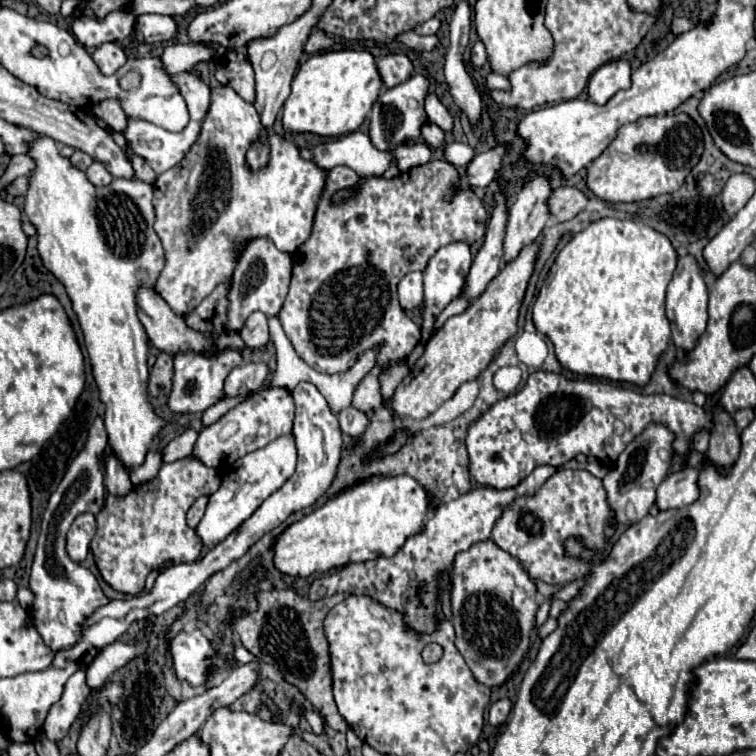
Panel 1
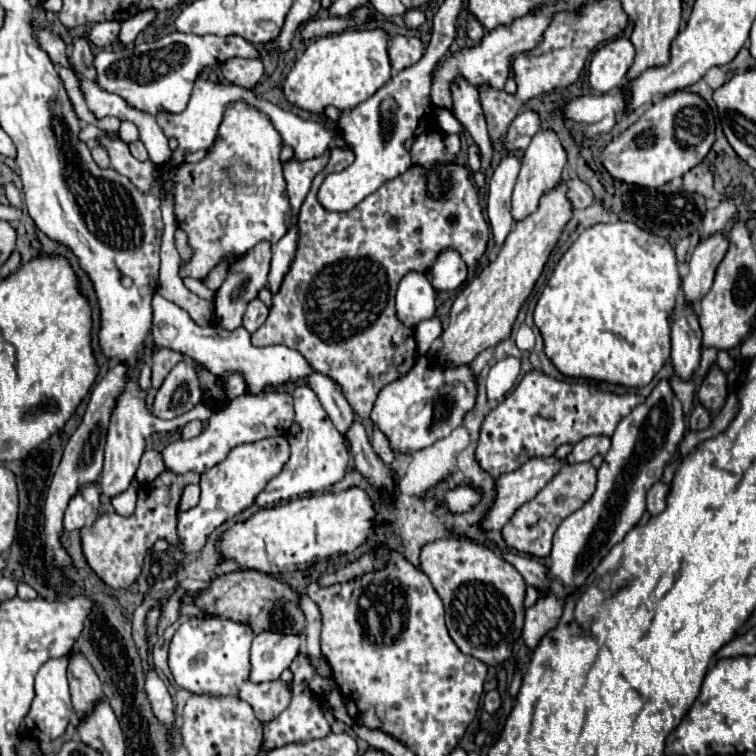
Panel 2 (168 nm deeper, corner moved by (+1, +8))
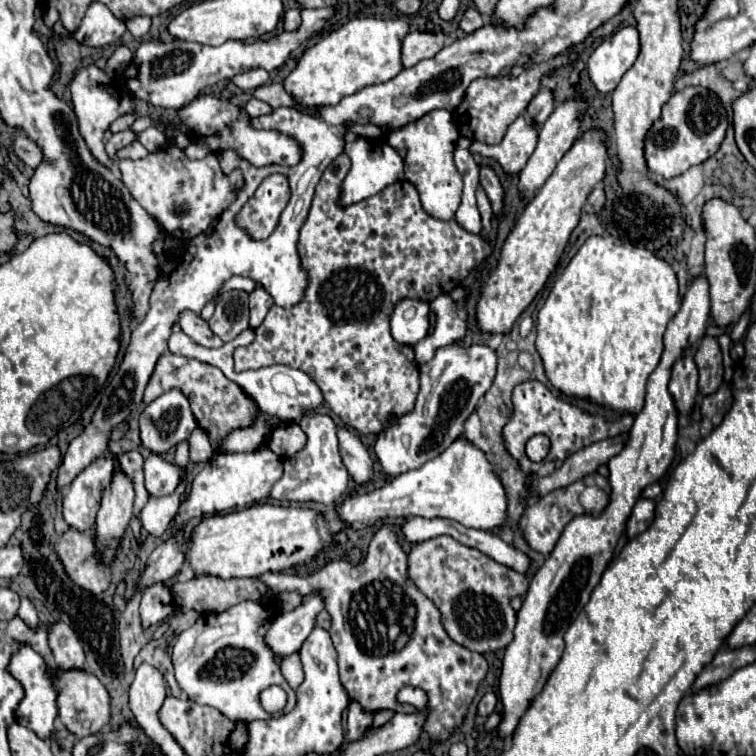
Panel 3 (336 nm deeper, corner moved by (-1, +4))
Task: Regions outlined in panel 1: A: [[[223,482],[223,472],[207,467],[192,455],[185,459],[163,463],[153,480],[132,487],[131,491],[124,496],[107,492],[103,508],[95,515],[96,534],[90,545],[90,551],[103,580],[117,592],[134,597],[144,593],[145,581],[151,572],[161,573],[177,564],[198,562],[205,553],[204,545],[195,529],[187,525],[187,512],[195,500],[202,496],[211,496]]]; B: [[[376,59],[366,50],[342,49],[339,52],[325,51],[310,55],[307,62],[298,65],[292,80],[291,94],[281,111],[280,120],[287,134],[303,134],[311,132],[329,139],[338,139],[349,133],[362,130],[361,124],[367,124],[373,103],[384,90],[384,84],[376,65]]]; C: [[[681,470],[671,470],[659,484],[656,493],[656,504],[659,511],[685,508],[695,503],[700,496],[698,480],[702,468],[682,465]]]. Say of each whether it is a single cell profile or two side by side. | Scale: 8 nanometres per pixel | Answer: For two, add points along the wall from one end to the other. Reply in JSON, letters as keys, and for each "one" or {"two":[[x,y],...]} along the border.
{"A":"one","B":"one","C":"one"}

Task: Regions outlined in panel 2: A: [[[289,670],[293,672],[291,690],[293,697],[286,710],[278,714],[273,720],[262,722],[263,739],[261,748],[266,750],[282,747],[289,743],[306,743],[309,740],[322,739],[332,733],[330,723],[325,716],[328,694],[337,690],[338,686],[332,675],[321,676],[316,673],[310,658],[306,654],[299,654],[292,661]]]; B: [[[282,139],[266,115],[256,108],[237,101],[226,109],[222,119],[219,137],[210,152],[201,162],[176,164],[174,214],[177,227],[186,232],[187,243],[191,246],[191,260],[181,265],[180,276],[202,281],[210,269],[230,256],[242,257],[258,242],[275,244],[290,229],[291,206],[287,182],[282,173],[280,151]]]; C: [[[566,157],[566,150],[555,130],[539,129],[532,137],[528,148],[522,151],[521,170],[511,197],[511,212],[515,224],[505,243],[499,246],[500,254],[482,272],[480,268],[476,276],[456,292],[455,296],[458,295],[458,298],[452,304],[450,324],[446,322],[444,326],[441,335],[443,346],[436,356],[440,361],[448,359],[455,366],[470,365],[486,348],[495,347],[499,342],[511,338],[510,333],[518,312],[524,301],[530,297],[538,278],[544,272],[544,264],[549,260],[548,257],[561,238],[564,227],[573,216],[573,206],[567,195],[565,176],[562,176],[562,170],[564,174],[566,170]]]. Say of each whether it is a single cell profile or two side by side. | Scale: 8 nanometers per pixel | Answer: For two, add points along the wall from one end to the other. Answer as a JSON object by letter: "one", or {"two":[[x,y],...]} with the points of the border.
{"A":"one","B":"one","C":{"two":[[564,180],[558,181],[548,189],[539,198],[537,207],[533,211],[515,221]]}}

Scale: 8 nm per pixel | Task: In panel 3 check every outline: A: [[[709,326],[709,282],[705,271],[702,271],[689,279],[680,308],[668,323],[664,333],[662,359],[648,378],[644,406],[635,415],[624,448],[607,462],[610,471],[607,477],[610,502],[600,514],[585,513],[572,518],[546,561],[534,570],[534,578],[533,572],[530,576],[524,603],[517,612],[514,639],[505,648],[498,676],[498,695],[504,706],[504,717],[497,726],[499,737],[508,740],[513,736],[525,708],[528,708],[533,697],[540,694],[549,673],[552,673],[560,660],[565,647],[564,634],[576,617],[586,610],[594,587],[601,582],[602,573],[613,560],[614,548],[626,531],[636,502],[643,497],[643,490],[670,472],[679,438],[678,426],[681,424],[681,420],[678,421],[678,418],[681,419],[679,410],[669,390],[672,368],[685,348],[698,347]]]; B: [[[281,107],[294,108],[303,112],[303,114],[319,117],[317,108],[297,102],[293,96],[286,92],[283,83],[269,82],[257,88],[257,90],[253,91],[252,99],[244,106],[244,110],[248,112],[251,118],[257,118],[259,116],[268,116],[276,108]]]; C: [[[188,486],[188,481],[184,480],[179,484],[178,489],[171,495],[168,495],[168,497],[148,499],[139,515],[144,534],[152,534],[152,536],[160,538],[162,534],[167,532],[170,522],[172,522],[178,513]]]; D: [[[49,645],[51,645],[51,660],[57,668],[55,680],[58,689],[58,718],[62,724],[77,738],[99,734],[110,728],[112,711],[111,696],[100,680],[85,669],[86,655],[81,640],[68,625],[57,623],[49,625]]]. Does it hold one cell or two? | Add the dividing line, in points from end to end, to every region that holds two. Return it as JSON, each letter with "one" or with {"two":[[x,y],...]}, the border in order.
{"A":"one","B":{"two":[[252,97],[265,101],[274,109]]},"C":"one","D":{"two":[[57,669],[71,670],[84,670]]}}

